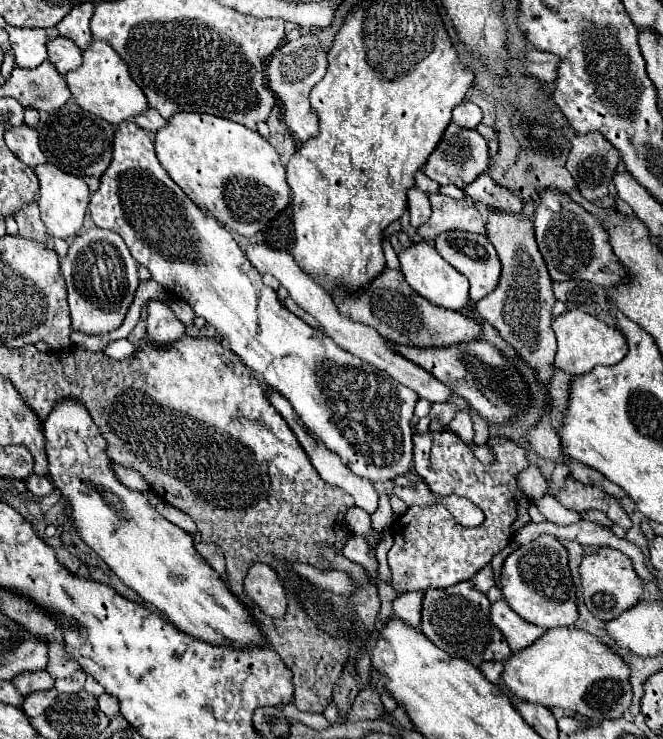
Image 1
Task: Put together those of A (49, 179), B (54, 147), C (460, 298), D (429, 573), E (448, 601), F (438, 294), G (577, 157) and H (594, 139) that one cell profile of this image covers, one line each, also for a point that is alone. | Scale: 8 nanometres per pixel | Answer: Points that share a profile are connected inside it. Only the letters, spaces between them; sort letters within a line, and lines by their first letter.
A
B
C F
D
E
G H

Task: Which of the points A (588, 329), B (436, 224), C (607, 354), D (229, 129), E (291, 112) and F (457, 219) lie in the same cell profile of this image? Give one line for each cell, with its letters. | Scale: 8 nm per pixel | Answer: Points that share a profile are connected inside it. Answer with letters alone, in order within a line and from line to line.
A C
B F
D
E

